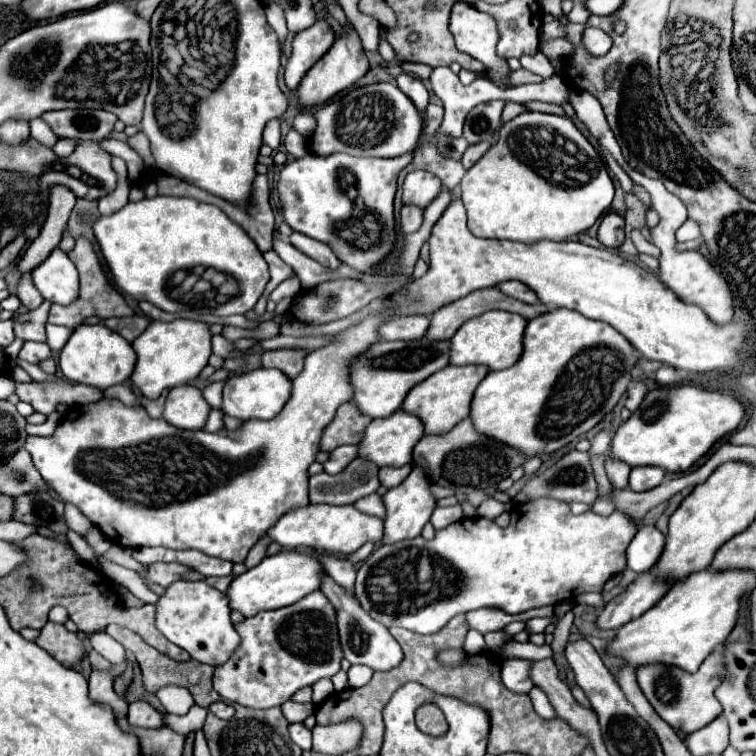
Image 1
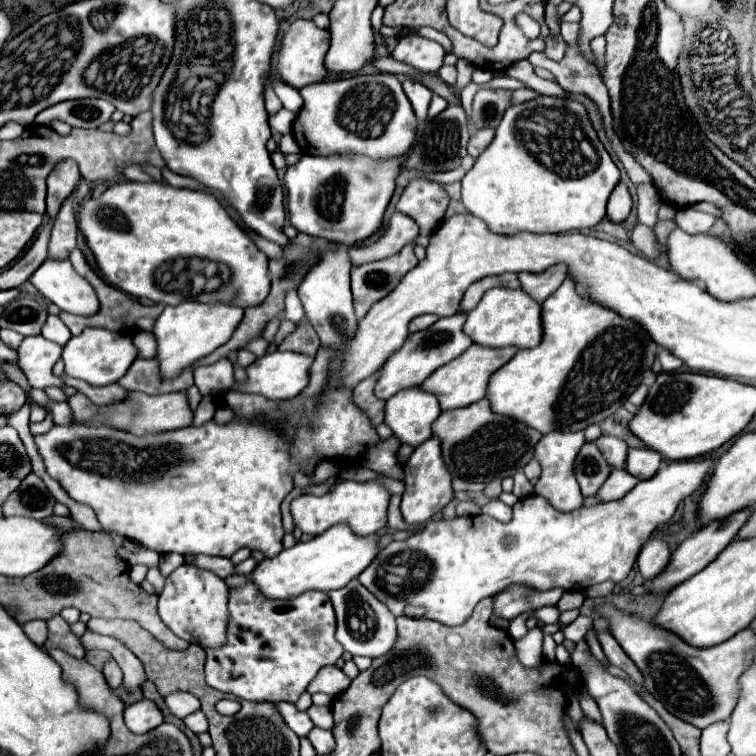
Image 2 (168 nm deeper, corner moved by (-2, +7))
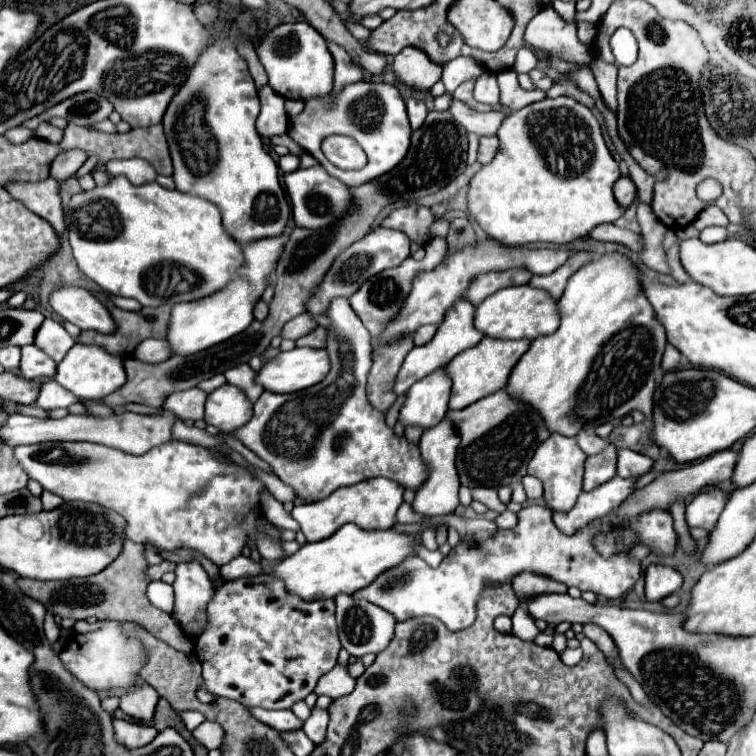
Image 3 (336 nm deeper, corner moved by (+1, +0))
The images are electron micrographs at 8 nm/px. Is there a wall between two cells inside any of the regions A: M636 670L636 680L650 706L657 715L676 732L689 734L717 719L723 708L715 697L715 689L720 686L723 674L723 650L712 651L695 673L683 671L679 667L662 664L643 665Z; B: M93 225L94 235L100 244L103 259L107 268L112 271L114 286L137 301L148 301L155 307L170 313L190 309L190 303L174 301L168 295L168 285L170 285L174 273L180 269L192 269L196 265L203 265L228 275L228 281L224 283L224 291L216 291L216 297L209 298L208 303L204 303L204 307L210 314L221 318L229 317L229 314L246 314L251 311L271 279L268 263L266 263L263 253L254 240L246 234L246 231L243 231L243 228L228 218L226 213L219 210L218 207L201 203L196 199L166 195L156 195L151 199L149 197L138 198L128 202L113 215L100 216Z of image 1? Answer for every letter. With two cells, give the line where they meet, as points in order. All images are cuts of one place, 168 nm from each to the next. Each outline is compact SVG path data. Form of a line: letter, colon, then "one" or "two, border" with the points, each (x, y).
A: one
B: one

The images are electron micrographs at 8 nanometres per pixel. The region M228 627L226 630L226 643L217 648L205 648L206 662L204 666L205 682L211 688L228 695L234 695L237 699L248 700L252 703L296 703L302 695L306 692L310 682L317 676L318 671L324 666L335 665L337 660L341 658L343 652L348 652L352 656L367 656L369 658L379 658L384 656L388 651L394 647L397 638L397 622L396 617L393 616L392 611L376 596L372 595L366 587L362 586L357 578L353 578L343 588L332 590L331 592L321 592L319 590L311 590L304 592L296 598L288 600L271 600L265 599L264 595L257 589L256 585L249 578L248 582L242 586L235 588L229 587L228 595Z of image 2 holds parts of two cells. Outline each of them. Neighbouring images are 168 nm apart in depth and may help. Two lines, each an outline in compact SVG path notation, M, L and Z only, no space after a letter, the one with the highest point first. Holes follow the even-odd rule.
M249 578L242 586L229 587L227 607L226 643L217 648L205 648L205 682L211 688L234 695L237 699L252 703L296 703L318 671L324 666L335 665L345 652L335 638L337 621L327 592L311 590L288 600L265 599Z
M357 578L350 580L343 588L327 594L332 601L337 621L335 638L342 644L345 652L352 656L379 658L391 651L397 638L396 617L388 606L380 603Z

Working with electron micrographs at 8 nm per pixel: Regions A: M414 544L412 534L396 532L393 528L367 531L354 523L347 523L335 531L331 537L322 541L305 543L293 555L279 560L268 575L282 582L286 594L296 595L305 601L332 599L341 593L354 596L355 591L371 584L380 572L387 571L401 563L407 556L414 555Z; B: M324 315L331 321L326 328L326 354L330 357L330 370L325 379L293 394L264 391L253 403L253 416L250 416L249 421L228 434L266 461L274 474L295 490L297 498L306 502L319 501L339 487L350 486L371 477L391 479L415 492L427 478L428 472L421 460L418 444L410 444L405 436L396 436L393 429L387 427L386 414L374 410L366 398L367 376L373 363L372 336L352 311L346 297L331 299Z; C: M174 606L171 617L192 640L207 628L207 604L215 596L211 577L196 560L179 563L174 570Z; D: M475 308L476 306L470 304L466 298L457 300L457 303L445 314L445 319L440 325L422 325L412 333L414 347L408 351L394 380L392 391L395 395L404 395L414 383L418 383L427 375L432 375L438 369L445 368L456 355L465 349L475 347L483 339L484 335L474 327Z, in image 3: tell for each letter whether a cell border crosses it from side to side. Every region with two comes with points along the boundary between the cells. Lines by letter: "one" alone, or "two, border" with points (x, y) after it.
A: one
B: one
C: one
D: two, border (438, 326), (434, 335), (429, 340), (414, 346)

